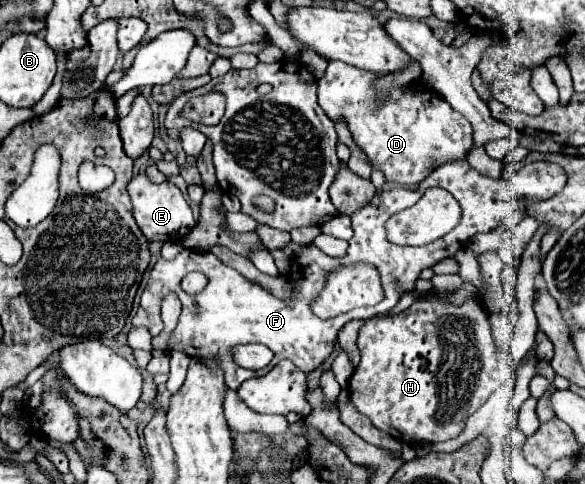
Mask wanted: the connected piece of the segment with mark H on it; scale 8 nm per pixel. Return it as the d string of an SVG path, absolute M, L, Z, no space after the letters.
M418 300L394 318L372 318L358 332L360 366L350 378L350 398L376 428L404 442L444 442L456 438L466 418L474 414L488 396L500 388L498 368L502 350L492 338L492 324L480 302L468 300L460 306L442 300Z

